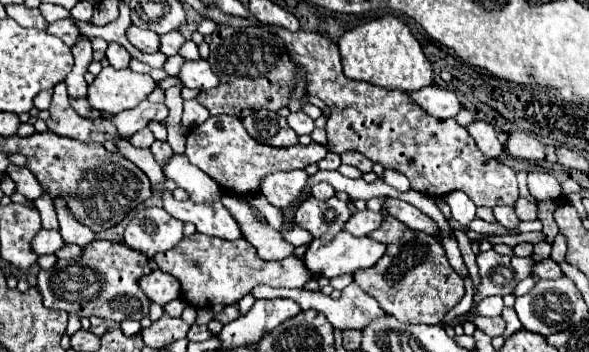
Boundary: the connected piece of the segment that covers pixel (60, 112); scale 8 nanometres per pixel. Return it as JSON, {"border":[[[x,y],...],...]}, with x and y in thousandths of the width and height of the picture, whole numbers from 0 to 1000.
{"border":[[[110,233],[90,250],[90,290],[83,301],[83,318],[87,341],[80,347],[80,358],[87,375],[100,386],[114,386],[134,403],[178,403],[188,398],[188,386],[202,386],[192,352],[178,335],[168,341],[138,335],[117,295]]]}

